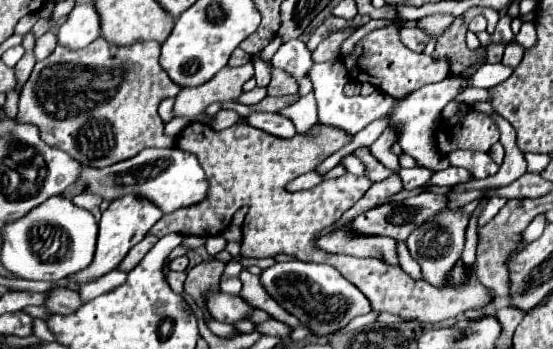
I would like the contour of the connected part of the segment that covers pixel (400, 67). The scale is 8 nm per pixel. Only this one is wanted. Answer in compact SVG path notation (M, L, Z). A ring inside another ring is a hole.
M388 25L376 29L367 37L363 37L353 52L341 59L345 63L349 76L363 84L369 82L377 89L385 91L391 97L403 97L407 91L415 91L424 85L442 81L449 75L449 59L433 57L433 63L427 61L427 53L419 55L403 46L396 25ZM431 64L431 68L427 68Z

